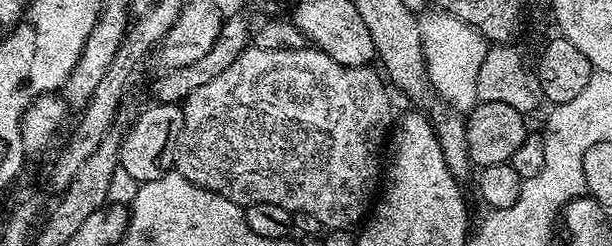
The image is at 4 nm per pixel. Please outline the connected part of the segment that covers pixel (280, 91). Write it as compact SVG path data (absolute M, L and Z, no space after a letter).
M247 48L237 57L235 64L231 64L231 68L219 72L215 76L215 80L203 84L203 88L195 88L191 92L191 96L185 98L182 112L183 130L175 151L176 170L183 176L187 176L187 180L191 184L207 188L242 208L251 204L279 204L279 208L287 208L292 214L314 213L319 223L330 230L348 230L356 227L370 213L371 207L378 197L379 183L383 178L381 153L384 150L386 153L387 139L390 137L391 127L395 122L393 102L389 99L390 87L387 85L386 79L376 69L374 69L375 71L373 69L372 65L344 66L331 60L331 56L327 56L316 48L304 50Z

